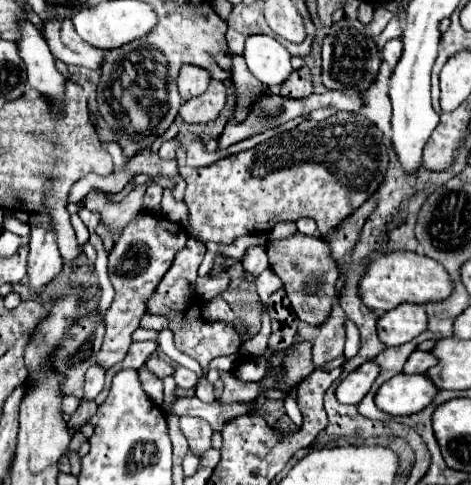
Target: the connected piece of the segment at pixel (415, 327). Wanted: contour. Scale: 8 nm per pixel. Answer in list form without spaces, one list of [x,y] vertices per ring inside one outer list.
[[[398,305],[376,321],[376,331],[386,347],[398,347],[412,341],[426,329],[426,313],[422,305]]]

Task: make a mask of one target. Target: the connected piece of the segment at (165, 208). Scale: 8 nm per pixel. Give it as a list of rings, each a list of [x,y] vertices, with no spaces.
[[[164,189],[164,199],[162,199],[162,215],[168,217],[170,221],[184,225],[188,229],[188,207],[184,203],[174,201],[172,193],[168,189]]]

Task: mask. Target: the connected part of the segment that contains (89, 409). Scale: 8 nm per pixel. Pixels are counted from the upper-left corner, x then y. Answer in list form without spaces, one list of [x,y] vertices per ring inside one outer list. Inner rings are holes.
[[[80,401],[80,407],[72,413],[72,417],[70,417],[70,421],[68,421],[68,427],[74,429],[74,427],[78,427],[78,425],[84,425],[84,423],[96,413],[96,409],[98,409],[96,401]]]

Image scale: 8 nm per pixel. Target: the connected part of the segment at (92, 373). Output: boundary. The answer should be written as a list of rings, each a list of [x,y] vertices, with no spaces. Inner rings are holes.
[[[92,365],[86,371],[86,385],[84,385],[84,399],[96,399],[96,395],[104,387],[104,375],[106,369],[102,365]]]

